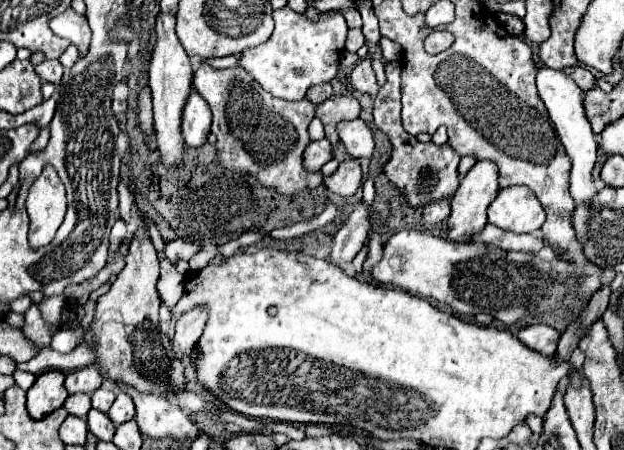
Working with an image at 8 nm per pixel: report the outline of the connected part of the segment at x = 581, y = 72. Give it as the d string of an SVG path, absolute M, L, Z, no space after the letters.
M573 67L571 77L573 77L573 81L583 89L583 93L587 93L591 87L593 87L593 89L597 87L597 79L593 77L593 73L589 73L589 71L583 69L583 67Z

